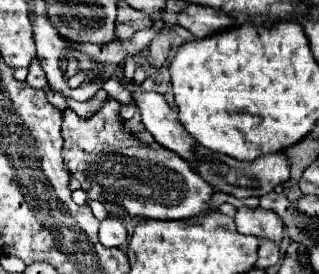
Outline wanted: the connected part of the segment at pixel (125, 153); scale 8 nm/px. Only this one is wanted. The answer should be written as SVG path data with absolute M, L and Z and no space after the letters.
M108 99L98 115L80 119L74 111L62 111L62 159L88 191L90 199L108 199L122 205L134 217L180 221L212 211L210 199L214 189L192 171L192 167L160 145L142 145L124 129L118 117L122 103Z

